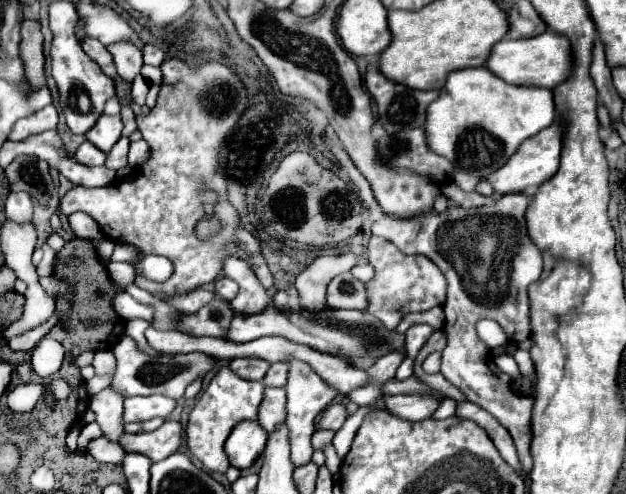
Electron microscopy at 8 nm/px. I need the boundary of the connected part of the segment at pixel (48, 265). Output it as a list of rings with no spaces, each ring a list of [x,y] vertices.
[[[46,242],[42,245],[41,248],[43,250],[43,258],[36,267],[36,270],[38,276],[47,277],[53,273],[56,252],[51,247],[49,247]]]

